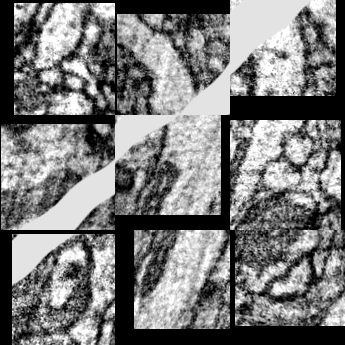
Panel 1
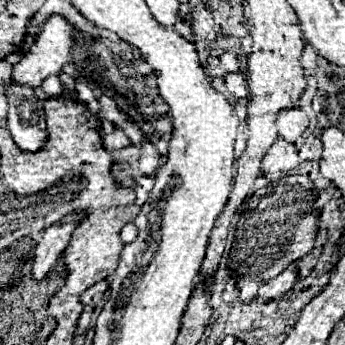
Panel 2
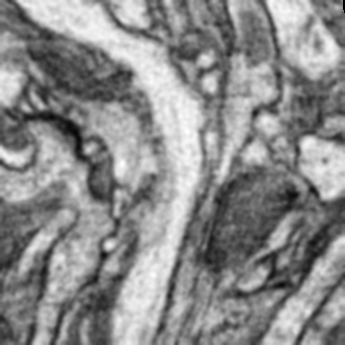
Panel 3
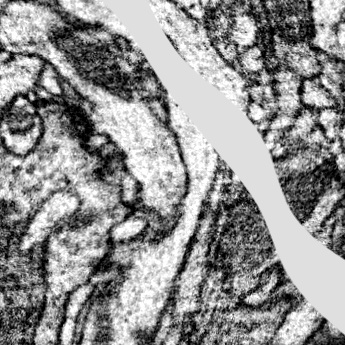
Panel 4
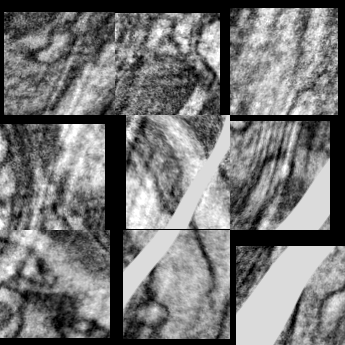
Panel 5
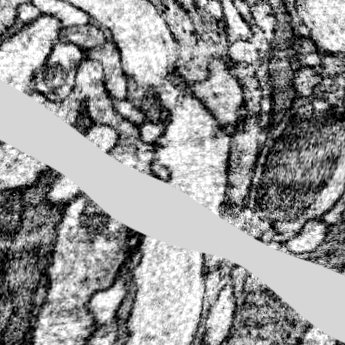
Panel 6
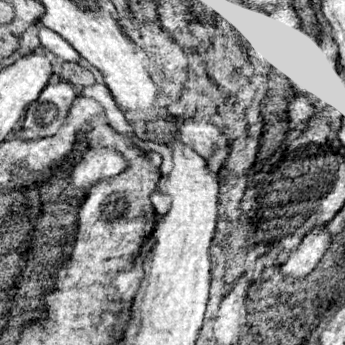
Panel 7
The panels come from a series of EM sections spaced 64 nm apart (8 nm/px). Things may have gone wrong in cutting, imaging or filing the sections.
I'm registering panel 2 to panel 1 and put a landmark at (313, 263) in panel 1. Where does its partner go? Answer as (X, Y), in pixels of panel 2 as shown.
(298, 268)

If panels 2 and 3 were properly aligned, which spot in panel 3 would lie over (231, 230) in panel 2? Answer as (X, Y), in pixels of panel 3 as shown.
(211, 219)

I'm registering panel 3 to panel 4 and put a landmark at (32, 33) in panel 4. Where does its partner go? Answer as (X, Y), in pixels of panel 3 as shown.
(4, 41)

